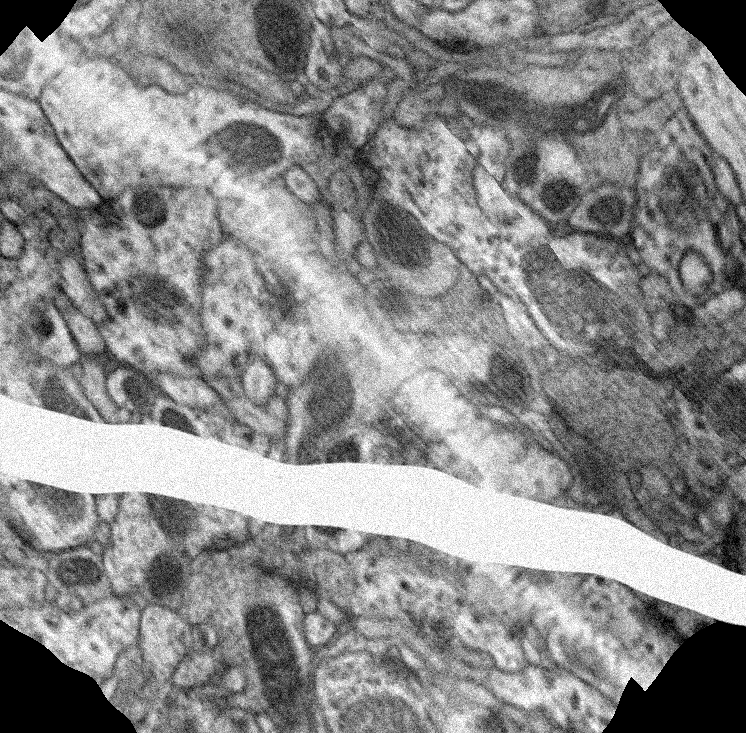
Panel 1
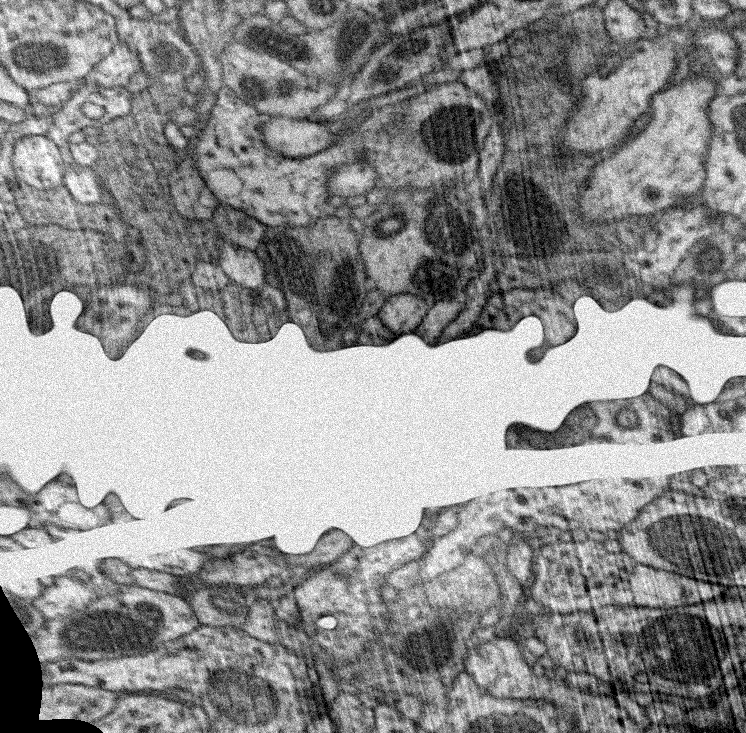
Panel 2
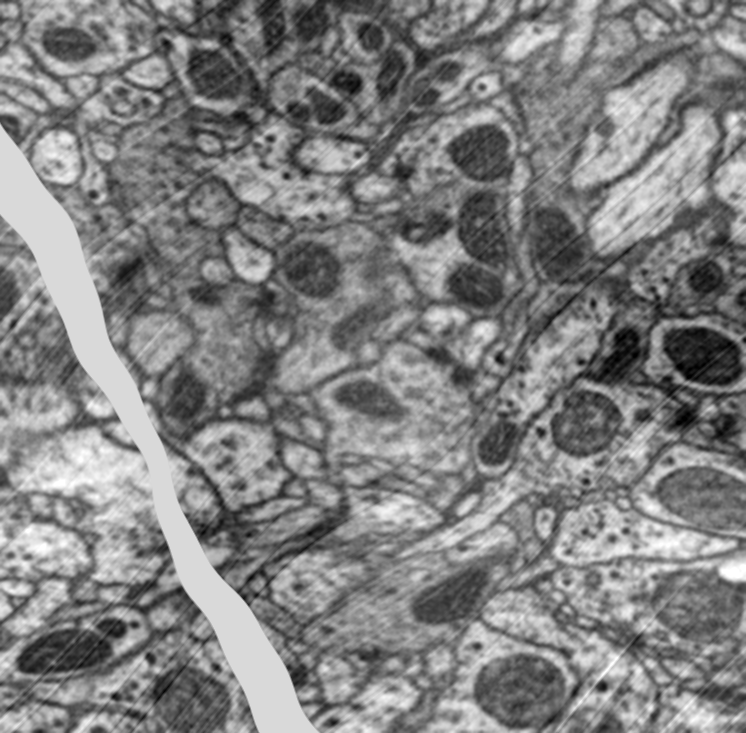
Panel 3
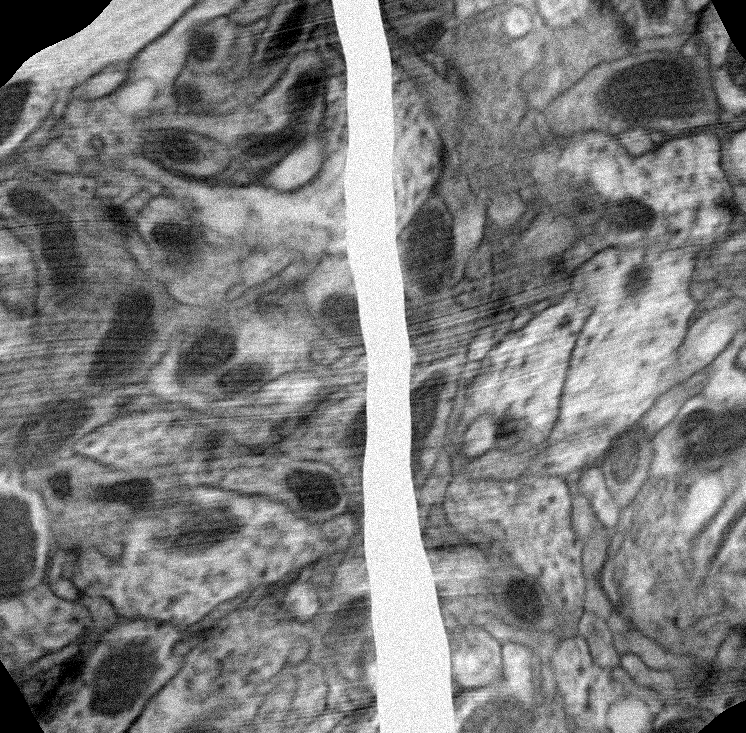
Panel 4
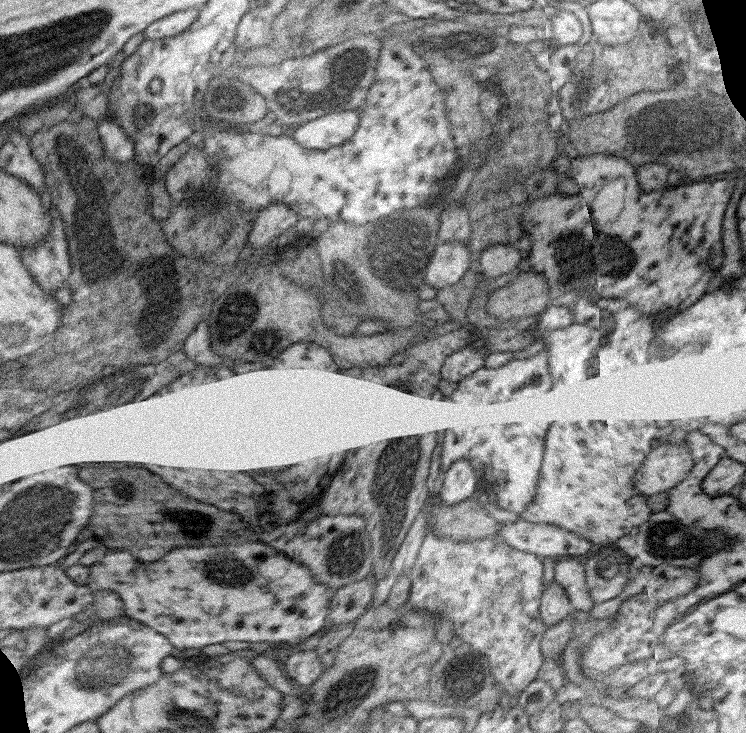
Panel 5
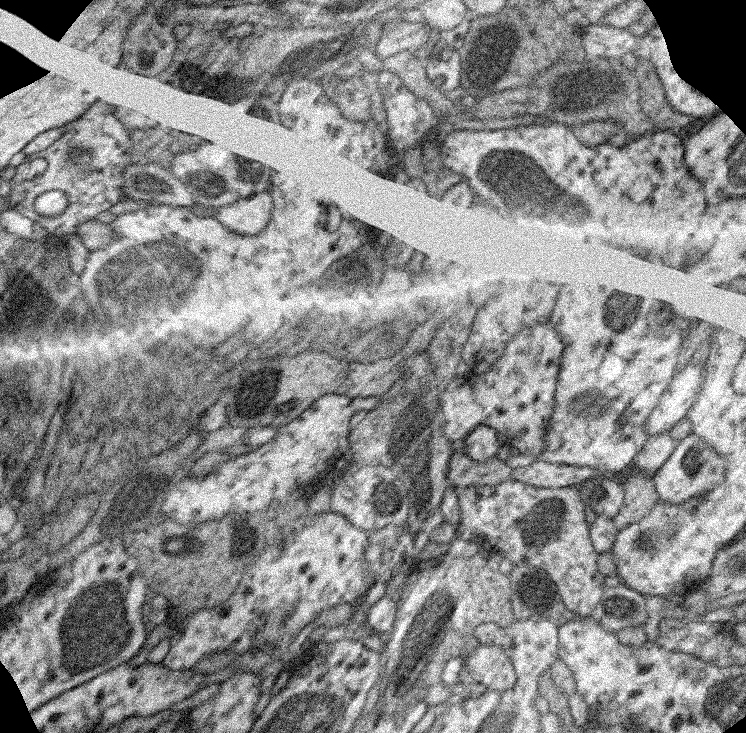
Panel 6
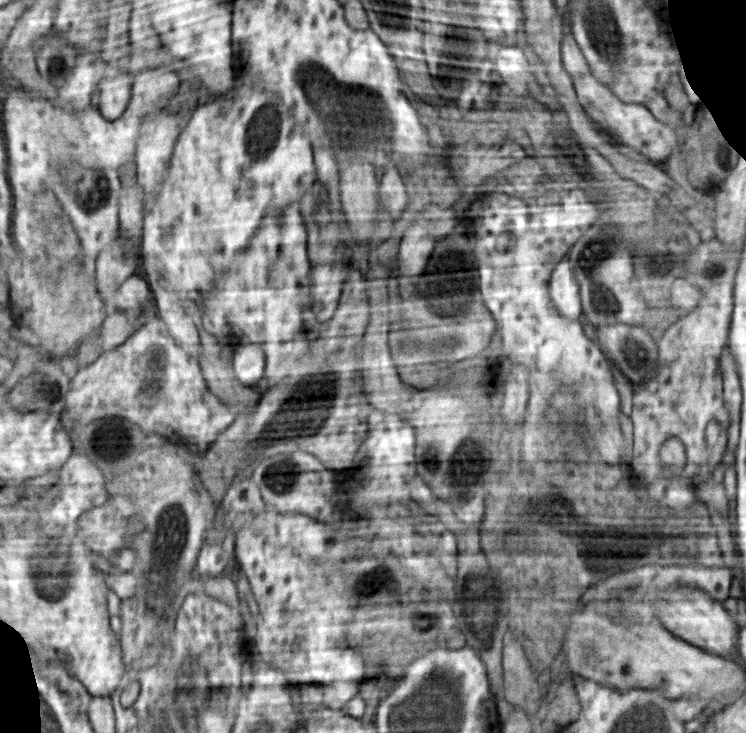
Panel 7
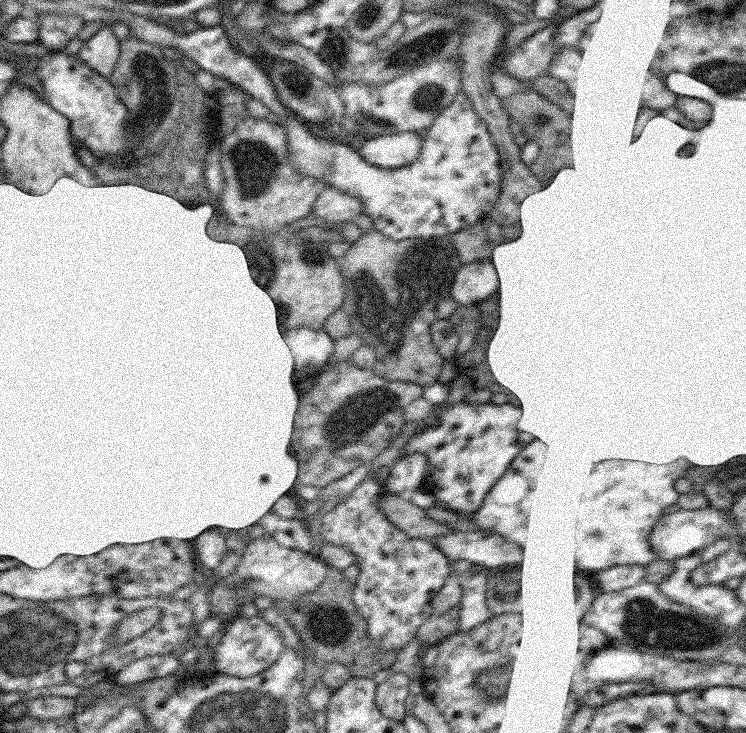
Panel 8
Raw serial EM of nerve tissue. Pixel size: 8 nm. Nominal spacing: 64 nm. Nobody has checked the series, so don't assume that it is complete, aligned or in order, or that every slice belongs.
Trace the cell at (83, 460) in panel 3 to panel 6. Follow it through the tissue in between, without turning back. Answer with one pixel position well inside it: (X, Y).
(619, 356)

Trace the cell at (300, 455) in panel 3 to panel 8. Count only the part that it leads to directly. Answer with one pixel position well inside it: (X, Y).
(407, 473)

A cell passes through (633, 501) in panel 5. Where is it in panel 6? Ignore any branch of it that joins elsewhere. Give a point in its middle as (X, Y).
(657, 449)

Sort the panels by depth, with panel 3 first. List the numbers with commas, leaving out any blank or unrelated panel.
3, 2, 8, 4, 5, 7, 6, 1

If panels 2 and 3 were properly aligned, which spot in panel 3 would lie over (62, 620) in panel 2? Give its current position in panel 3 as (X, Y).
(31, 641)

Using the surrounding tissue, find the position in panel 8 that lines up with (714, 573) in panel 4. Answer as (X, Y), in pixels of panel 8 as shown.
(589, 715)

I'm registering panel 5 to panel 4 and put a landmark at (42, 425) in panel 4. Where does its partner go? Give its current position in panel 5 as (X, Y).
(101, 391)

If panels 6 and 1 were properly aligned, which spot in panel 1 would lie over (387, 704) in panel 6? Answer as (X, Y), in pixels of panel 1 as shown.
(299, 714)

